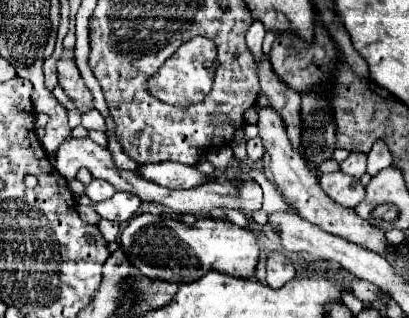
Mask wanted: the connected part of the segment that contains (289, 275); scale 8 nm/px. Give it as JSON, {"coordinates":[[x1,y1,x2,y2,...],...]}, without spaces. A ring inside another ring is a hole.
{"coordinates":[[270,252,266,272,268,272,268,284,272,284,272,288,282,288,284,284,288,284,288,280,294,280,296,276,292,260,288,260,282,252]]}

